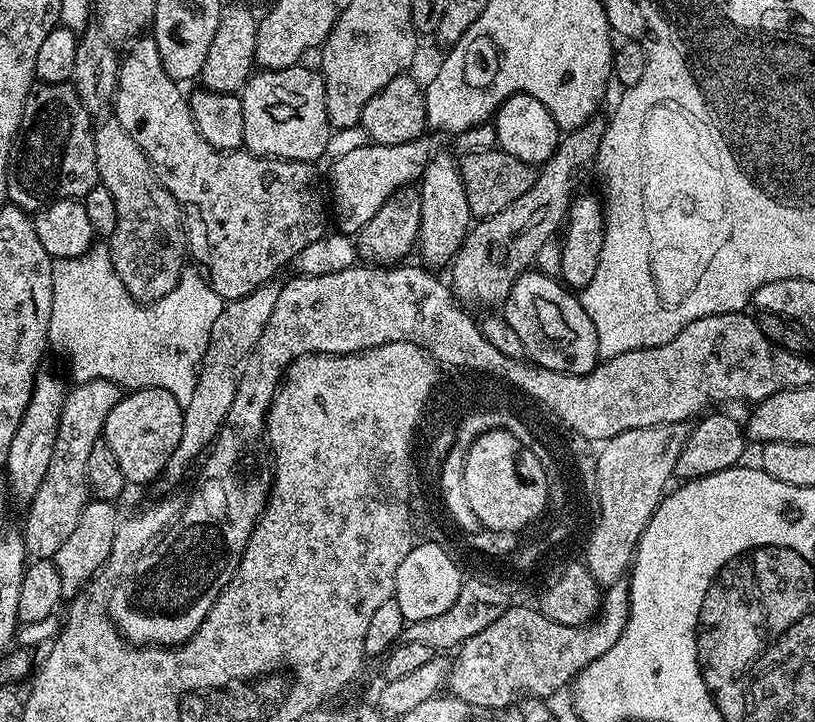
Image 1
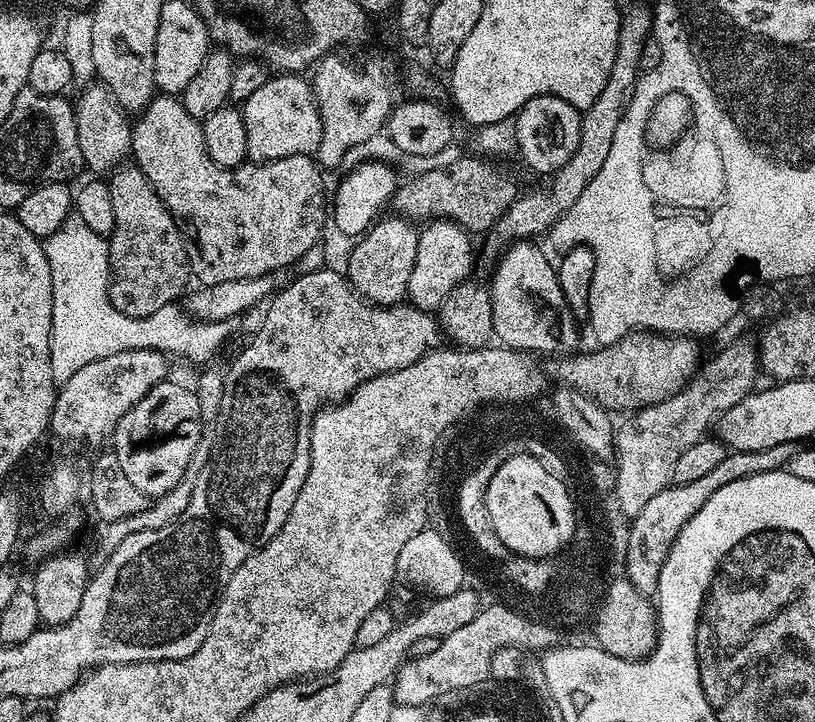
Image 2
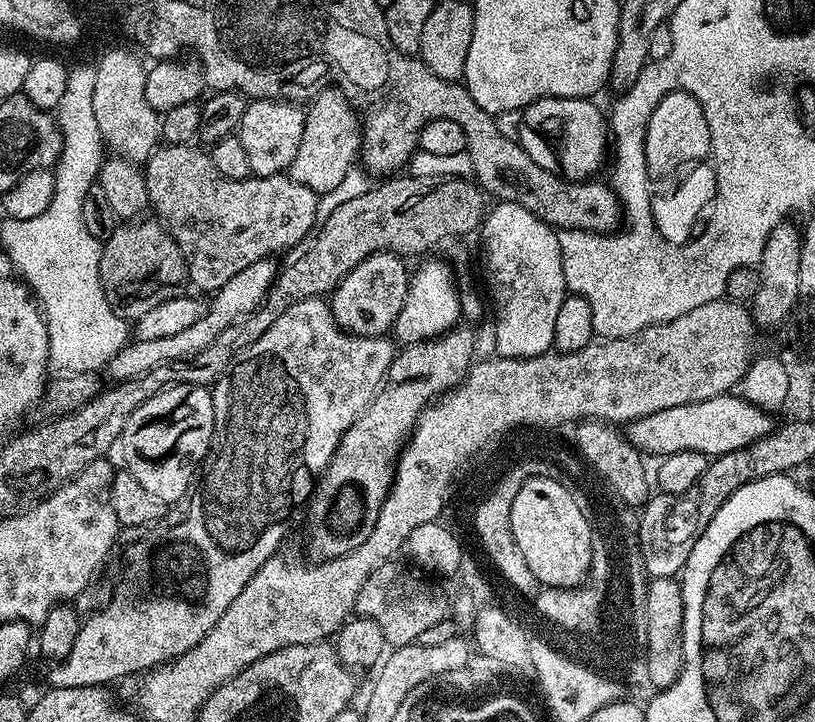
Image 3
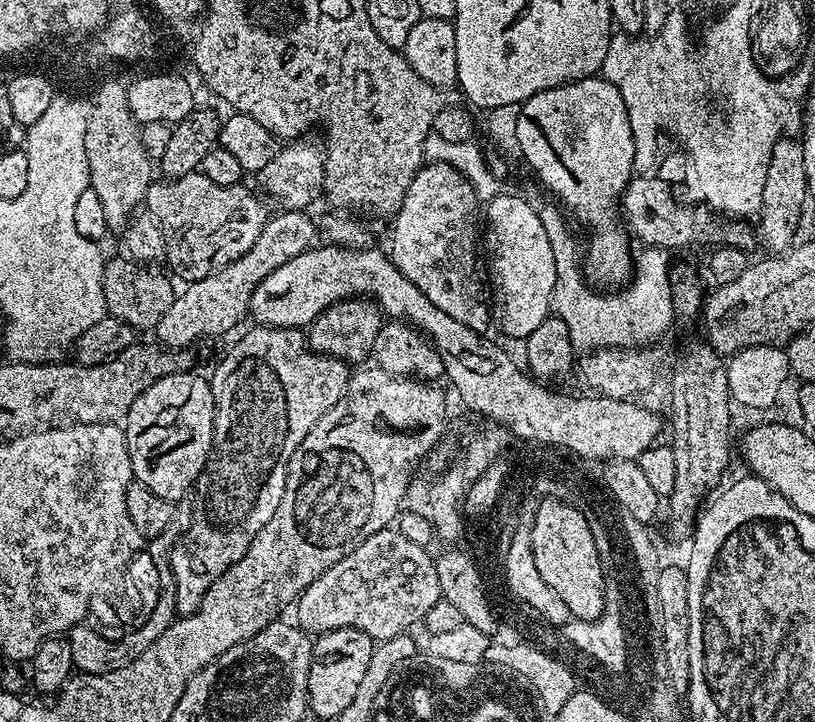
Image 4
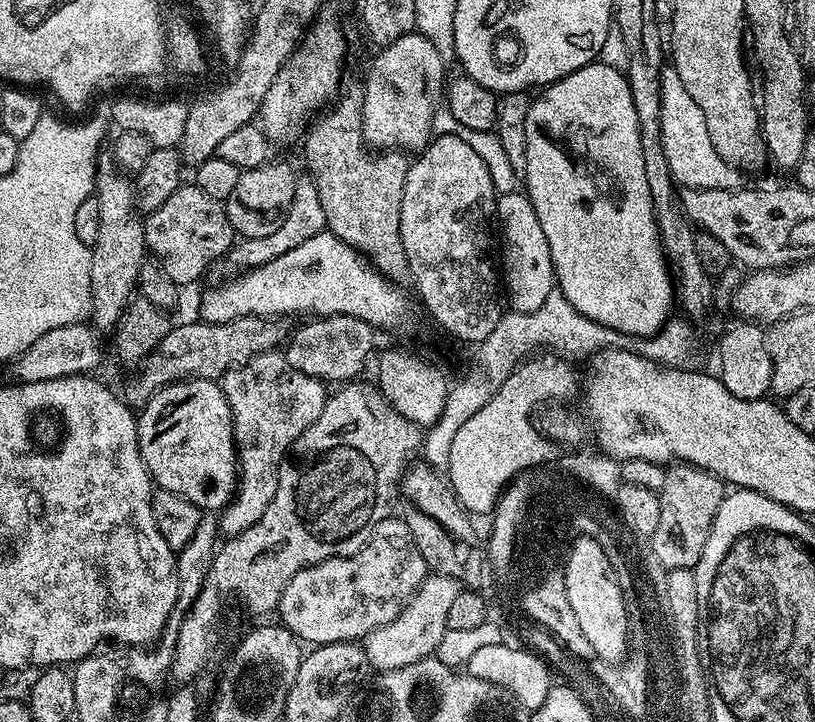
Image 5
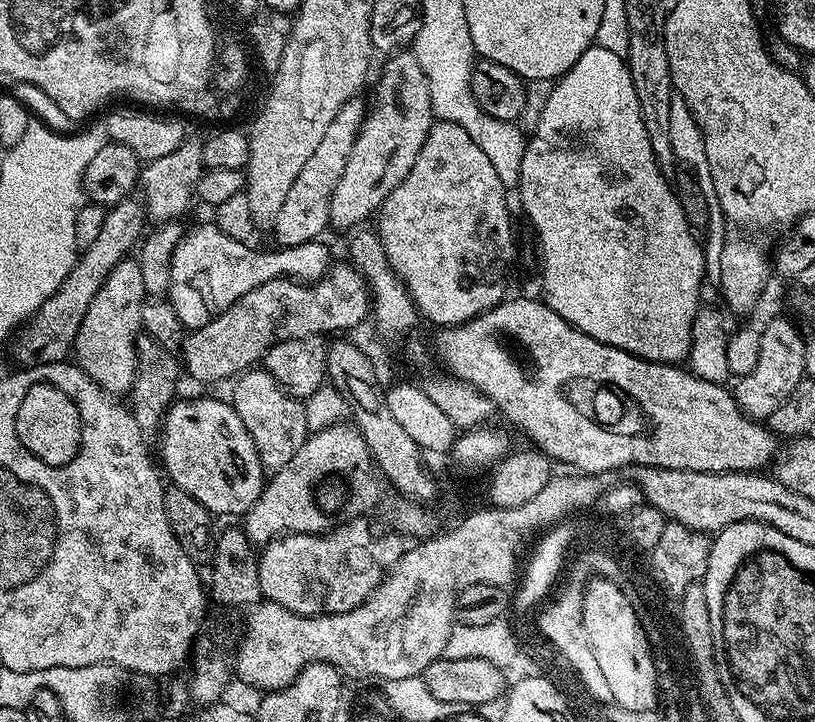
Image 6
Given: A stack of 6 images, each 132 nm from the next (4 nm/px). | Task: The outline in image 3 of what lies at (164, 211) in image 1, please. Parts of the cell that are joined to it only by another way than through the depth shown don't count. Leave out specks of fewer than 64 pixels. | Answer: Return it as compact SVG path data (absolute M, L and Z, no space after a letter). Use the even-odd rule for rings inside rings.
M148 219L121 223L100 249L100 281L106 302L117 316L129 322L138 321L162 302L181 295L184 284L189 283L188 267L176 240L159 219Z

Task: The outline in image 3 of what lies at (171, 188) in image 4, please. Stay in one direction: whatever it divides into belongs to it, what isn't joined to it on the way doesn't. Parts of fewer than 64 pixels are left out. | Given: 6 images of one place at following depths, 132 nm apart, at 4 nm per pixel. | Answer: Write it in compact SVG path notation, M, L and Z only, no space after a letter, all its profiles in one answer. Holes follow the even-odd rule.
M164 144L157 147L152 155L148 157L143 165L142 171L144 180L148 183L148 202L154 209L155 215L159 217L165 228L171 236L176 240L176 245L182 250L184 261L188 267L189 281L194 285L197 284L202 291L207 294L215 293L217 288L221 288L226 282L230 282L230 278L234 278L234 274L238 274L242 270L246 270L246 266L250 266L254 262L265 258L275 257L279 248L292 248L295 244L303 245L309 239L310 233L317 227L315 220L317 193L311 192L305 184L296 184L287 175L279 176L247 176L244 180L231 180L222 174L218 174L218 170L214 170L214 162L211 155L203 147L196 148L192 144Z

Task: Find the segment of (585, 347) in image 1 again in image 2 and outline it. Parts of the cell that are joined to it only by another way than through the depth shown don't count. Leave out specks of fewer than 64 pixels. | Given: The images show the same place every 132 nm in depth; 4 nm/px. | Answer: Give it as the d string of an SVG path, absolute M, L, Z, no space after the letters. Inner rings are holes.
M517 240L509 243L508 247L500 253L500 259L495 261L496 268L490 275L492 289L492 313L494 326L492 327L495 339L503 347L519 348L521 352L533 354L551 354L560 358L565 354L577 351L576 343L580 340L580 332L576 329L577 317L573 316L566 298L562 294L562 286L558 286L558 278L553 261L548 261L548 256L539 248L539 243L532 240Z

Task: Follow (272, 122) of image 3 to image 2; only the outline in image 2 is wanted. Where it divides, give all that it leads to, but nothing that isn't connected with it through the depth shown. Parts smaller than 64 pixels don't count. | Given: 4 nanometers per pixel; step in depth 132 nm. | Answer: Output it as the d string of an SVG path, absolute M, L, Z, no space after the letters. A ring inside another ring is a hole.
M300 74L273 75L265 84L258 86L248 100L243 101L249 161L263 162L315 153L322 138L322 122L311 83L302 77Z

